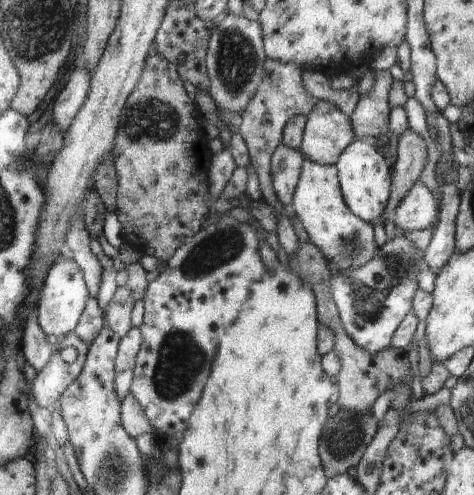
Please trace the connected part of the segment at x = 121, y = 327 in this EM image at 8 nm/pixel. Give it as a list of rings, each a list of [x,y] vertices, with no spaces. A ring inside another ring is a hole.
[[[128,285],[116,287],[114,296],[105,308],[105,324],[108,325],[119,337],[126,336],[133,327],[131,323],[131,312],[135,300]]]

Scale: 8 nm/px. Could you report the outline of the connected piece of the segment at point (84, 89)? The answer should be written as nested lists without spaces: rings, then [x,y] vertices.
[[[76,66],[64,88],[58,93],[52,105],[52,122],[66,130],[86,100],[91,73],[82,66]]]

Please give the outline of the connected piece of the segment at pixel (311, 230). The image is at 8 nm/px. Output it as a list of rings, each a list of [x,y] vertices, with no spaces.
[[[304,159],[291,203],[294,206],[292,212],[302,222],[309,240],[321,250],[328,264],[334,264],[335,272],[351,271],[352,268],[364,268],[364,264],[372,264],[376,252],[381,248],[376,240],[377,224],[363,221],[348,208],[339,185],[336,165],[328,166]]]

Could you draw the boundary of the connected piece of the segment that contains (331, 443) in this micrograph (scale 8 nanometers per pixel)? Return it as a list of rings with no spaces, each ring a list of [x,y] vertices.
[[[338,409],[331,419],[324,424],[320,442],[318,442],[318,456],[322,460],[322,468],[325,470],[327,478],[346,473],[352,466],[357,466],[363,455],[366,454],[371,440],[378,434],[377,419],[372,415],[372,411],[364,413],[363,416],[353,410]]]

